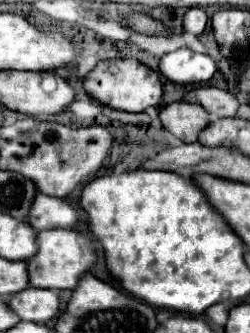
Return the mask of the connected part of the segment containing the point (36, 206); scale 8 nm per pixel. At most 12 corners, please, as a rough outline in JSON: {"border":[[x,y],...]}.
{"border":[[38,195],[28,223],[36,231],[76,227],[80,213],[64,199]]}

